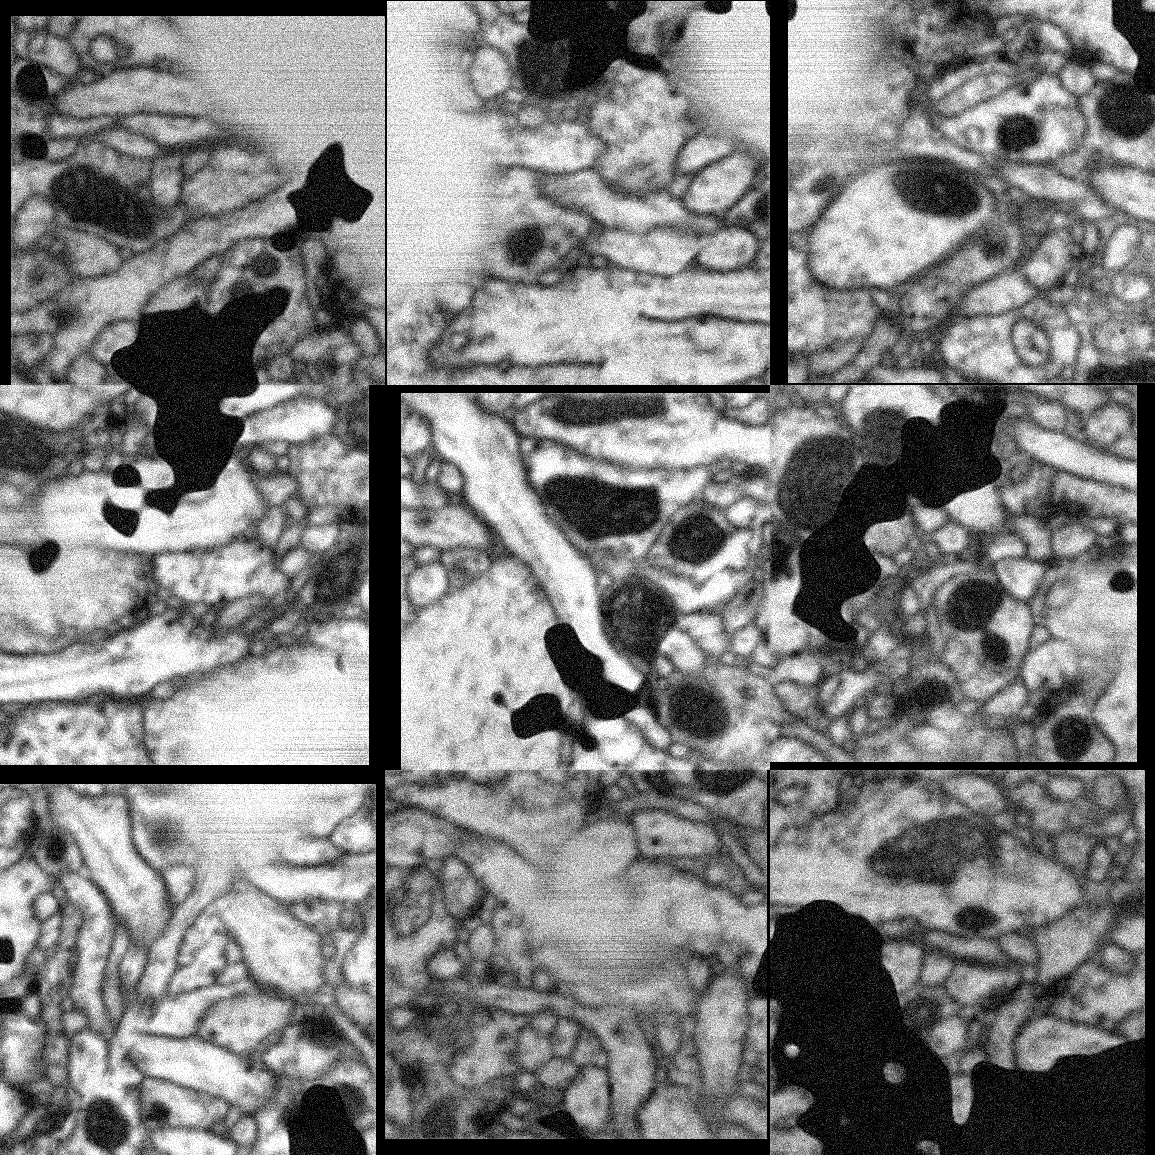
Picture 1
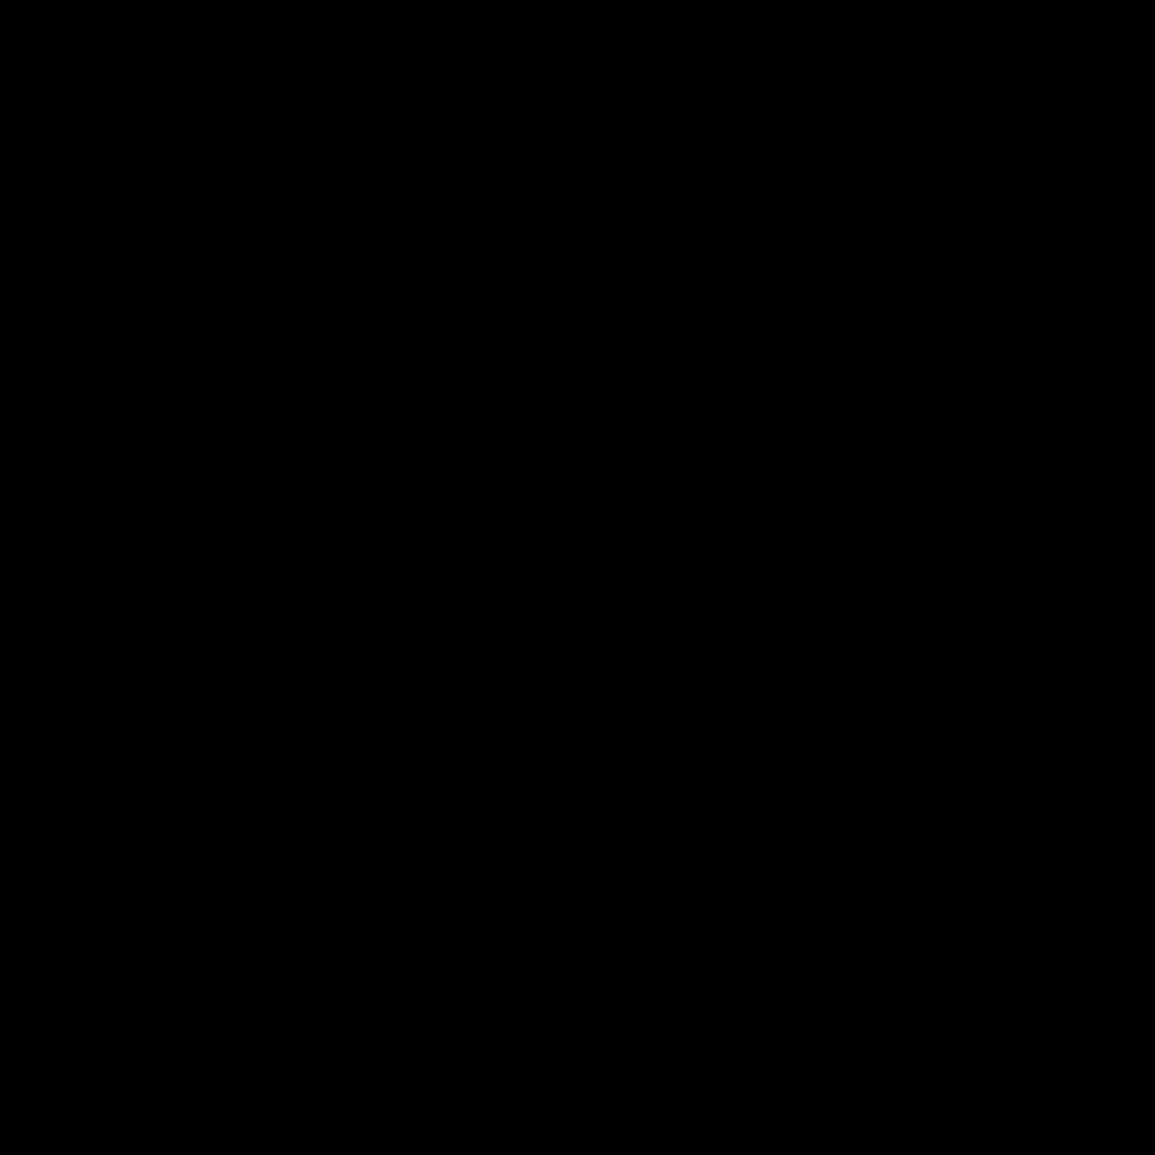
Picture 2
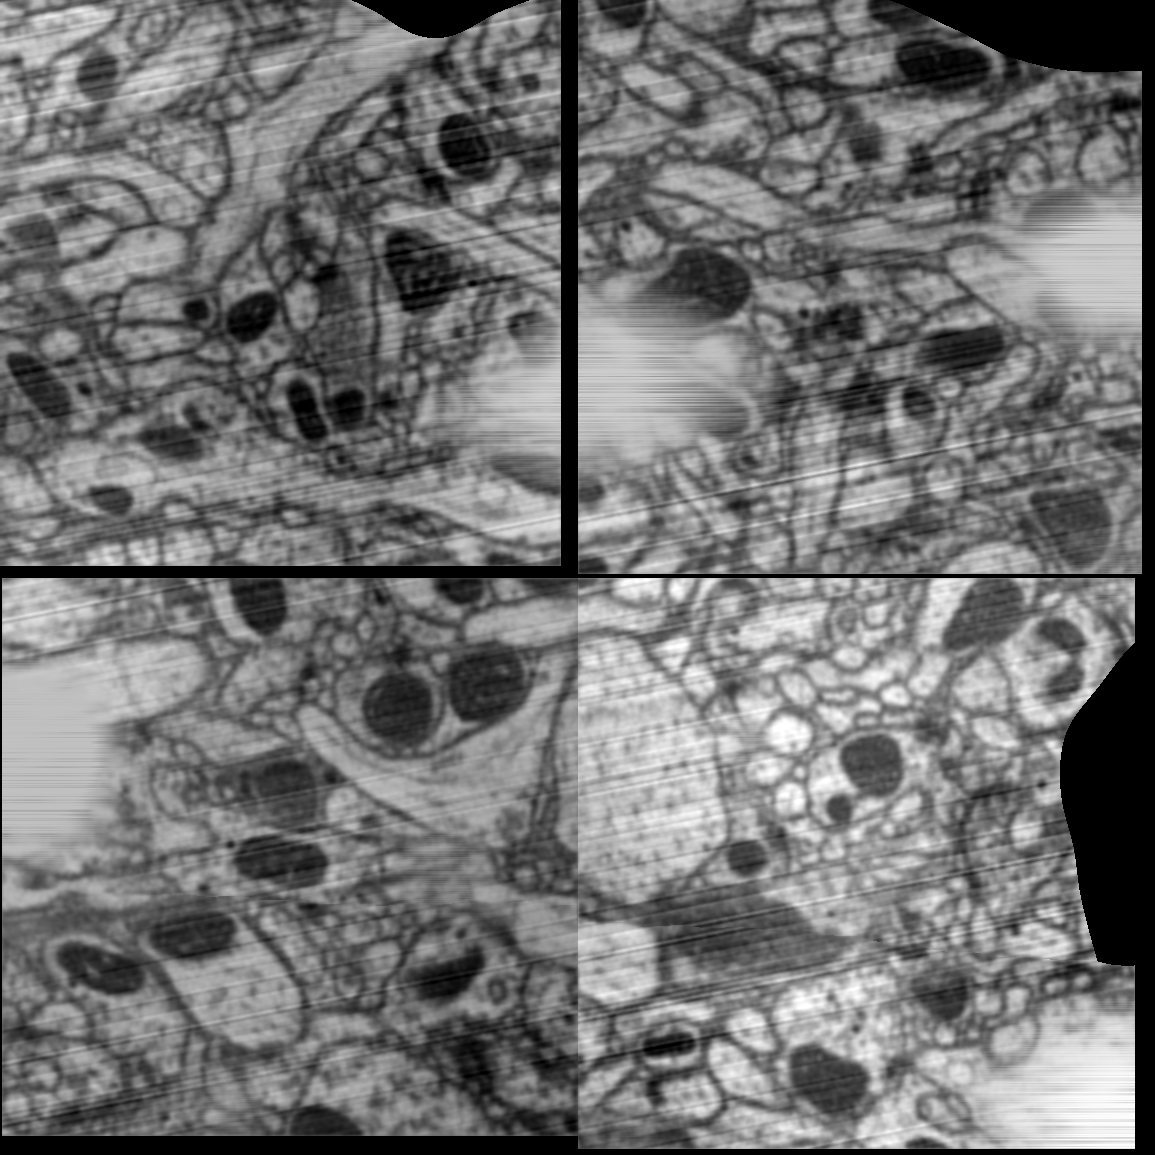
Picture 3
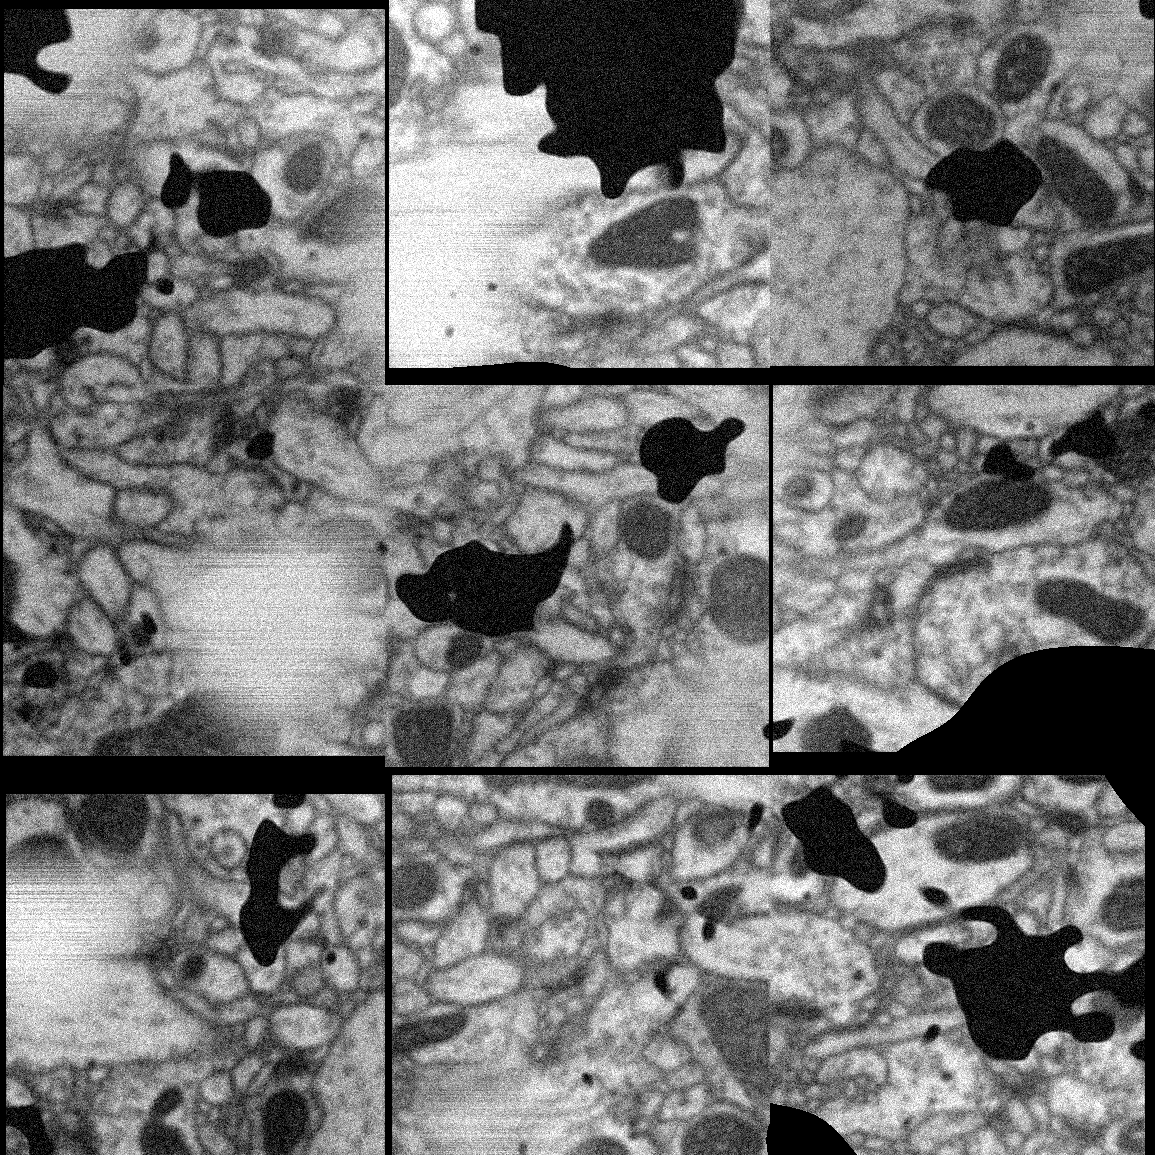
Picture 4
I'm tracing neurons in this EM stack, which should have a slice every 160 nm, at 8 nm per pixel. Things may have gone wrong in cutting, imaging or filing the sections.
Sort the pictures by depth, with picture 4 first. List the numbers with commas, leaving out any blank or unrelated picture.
4, 1, 3

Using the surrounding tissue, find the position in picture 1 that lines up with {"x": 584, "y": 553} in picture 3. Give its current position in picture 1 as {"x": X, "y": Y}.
{"x": 565, "y": 469}

